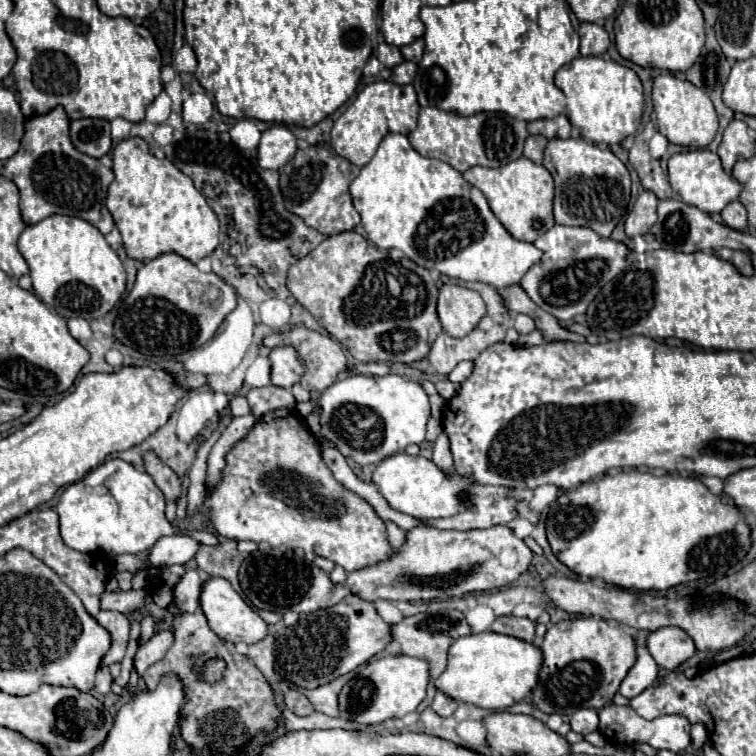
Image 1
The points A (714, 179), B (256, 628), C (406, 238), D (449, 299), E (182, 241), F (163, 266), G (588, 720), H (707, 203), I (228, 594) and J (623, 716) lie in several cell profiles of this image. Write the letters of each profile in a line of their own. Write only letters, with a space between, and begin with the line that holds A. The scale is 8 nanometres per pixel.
A H
B I
C
D
E
F
G
J

